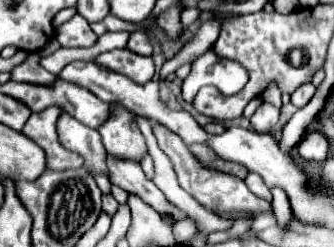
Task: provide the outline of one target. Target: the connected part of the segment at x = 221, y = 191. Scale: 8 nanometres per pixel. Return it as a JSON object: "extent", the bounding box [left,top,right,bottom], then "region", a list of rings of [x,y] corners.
{"extent":[153,124,271,212],"region":[[[155,124],[153,126],[153,134],[159,142],[159,148],[171,158],[175,172],[179,176],[179,184],[185,192],[189,192],[201,206],[207,206],[207,210],[217,210],[217,212],[259,212],[259,210],[267,210],[271,208],[269,202],[265,202],[263,198],[255,196],[241,178],[233,176],[233,174],[225,174],[221,170],[215,168],[207,168],[203,166],[193,152],[189,150],[189,146],[181,140],[179,134],[175,134],[173,130],[169,130],[163,124]]]}

